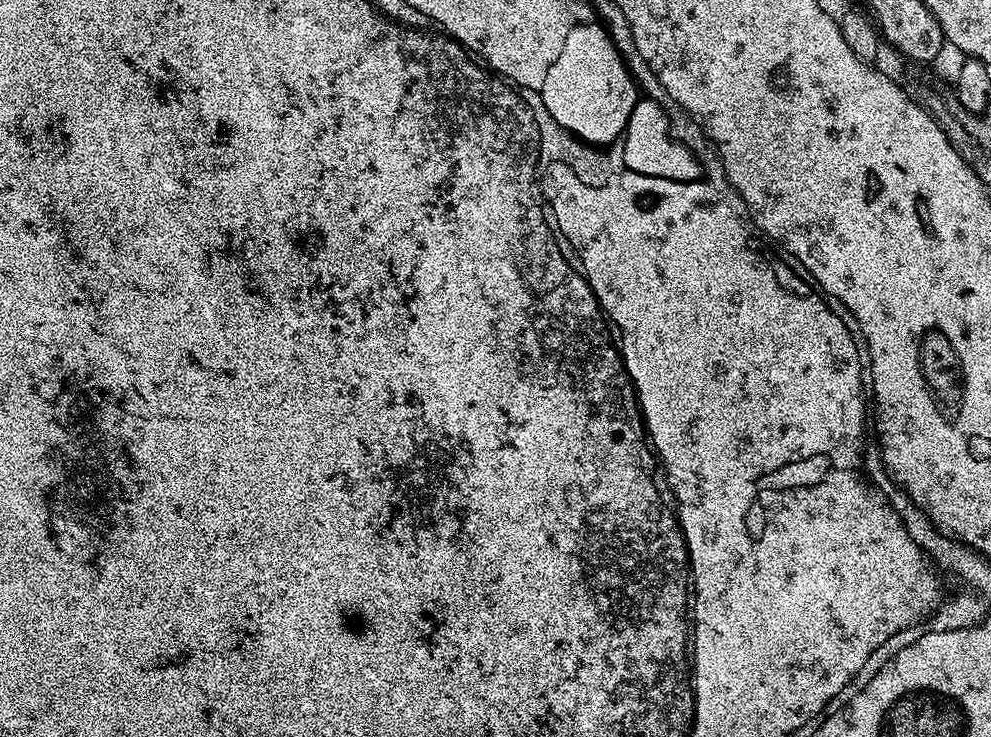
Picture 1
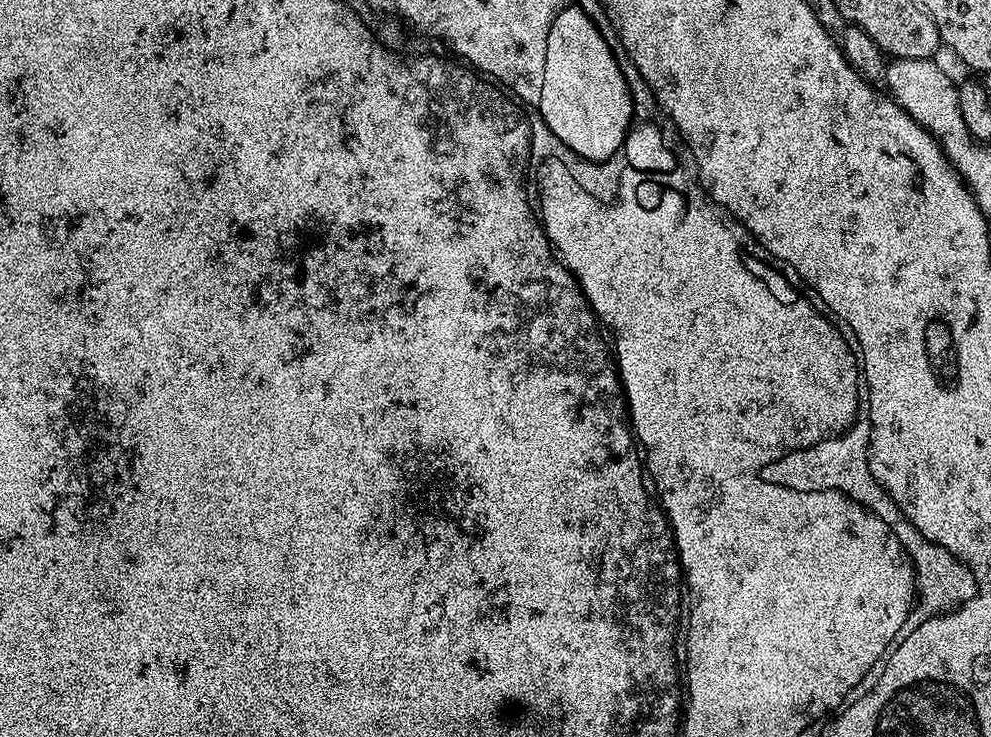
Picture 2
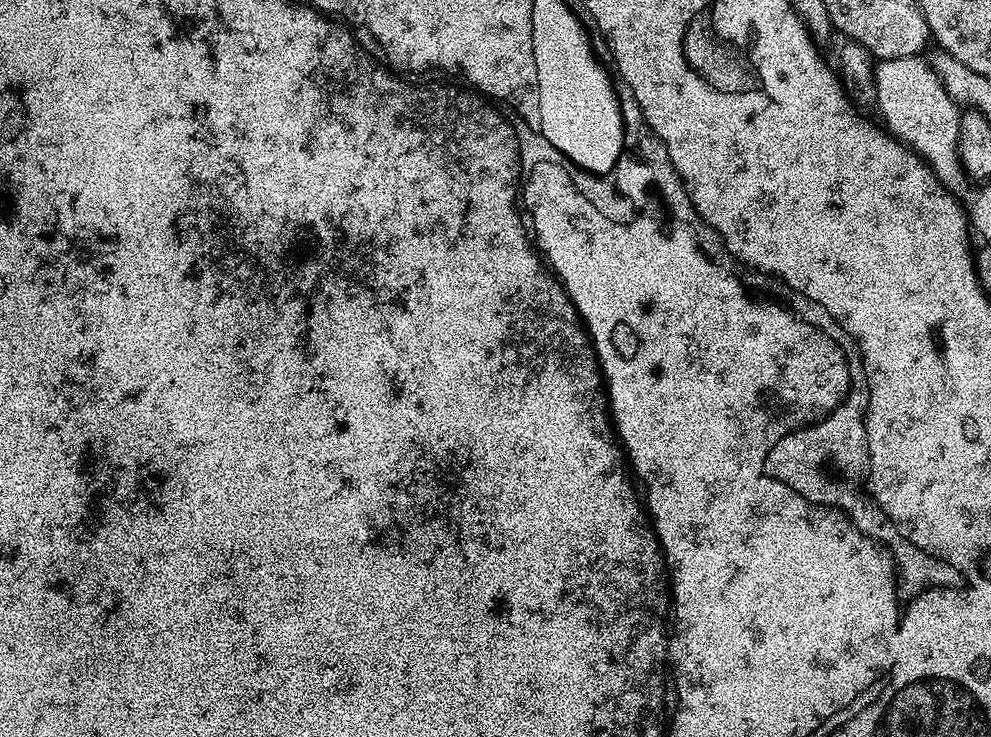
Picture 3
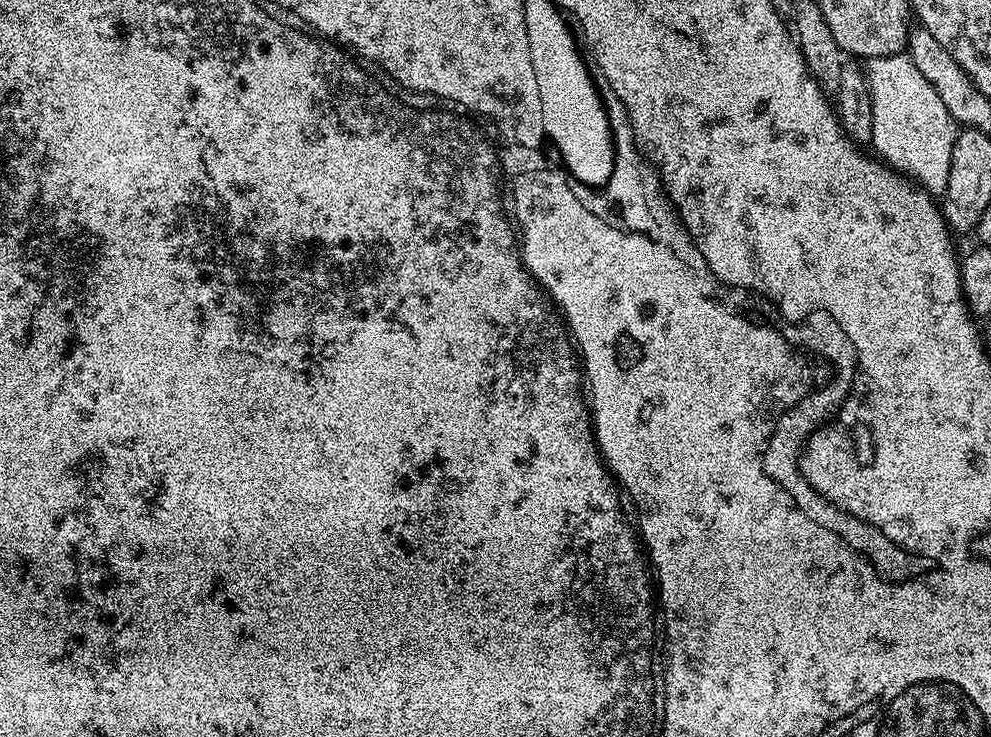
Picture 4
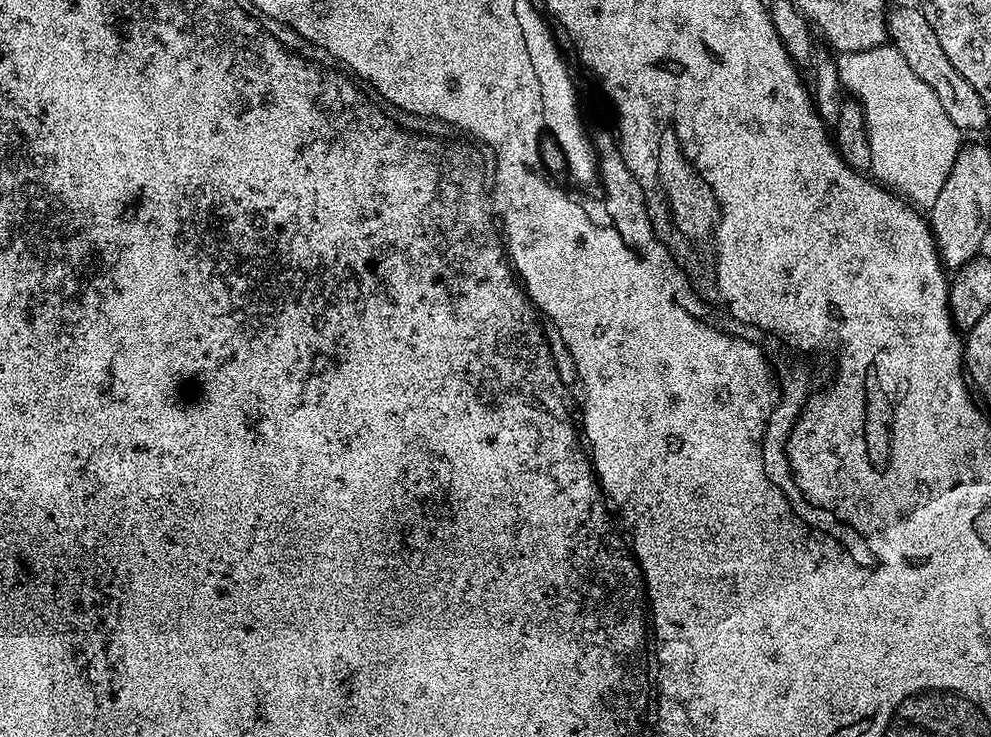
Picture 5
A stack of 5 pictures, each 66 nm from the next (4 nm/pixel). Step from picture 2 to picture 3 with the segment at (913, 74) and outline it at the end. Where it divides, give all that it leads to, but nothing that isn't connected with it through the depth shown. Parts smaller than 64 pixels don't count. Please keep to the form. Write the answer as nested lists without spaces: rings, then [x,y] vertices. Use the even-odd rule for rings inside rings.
[[[923,55],[911,56],[910,58],[890,58],[879,61],[875,65],[876,90],[878,111],[883,127],[900,143],[912,149],[917,156],[927,160],[936,160],[940,156],[940,124],[952,124],[952,107],[956,105],[946,94],[938,74],[932,69],[931,63]]]

